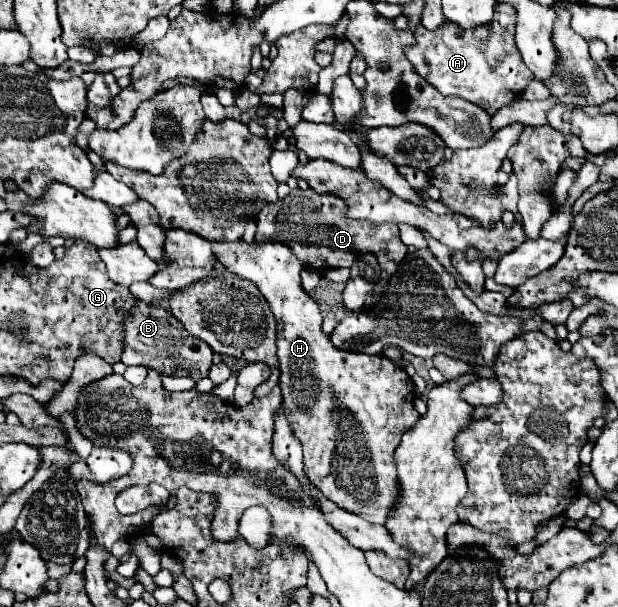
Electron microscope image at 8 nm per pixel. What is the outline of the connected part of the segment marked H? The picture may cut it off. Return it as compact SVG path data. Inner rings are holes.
M237 239L233 243L223 243L223 241L213 241L211 243L213 249L215 249L215 257L217 261L221 261L227 271L247 279L247 281L253 281L259 291L263 293L263 297L267 299L269 307L271 307L271 313L275 315L275 321L277 321L277 357L279 357L279 371L281 372L279 379L279 387L281 387L283 403L285 413L287 413L287 421L291 421L291 429L295 433L295 437L301 441L301 447L303 447L303 471L307 471L307 477L313 481L313 485L329 499L333 501L335 505L339 505L341 509L349 511L349 513L355 513L355 515L361 515L365 521L369 523L379 523L379 525L385 525L387 517L389 517L389 507L397 501L397 495L399 495L399 485L397 485L397 469L395 469L395 463L393 463L393 451L397 449L399 441L401 441L401 435L411 429L417 421L419 421L419 413L417 409L413 407L413 401L415 401L415 391L413 391L413 381L409 379L409 375L403 371L403 367L395 365L393 361L389 361L387 357L383 355L365 355L365 353L349 353L349 351L341 351L341 349L335 349L335 345L331 343L329 335L323 333L321 329L321 311L319 311L319 305L317 301L303 289L301 285L301 269L303 265L299 265L299 261L295 261L295 255L291 253L291 249L287 249L287 245L279 245L279 241L253 241L253 243L245 243L243 239Z

